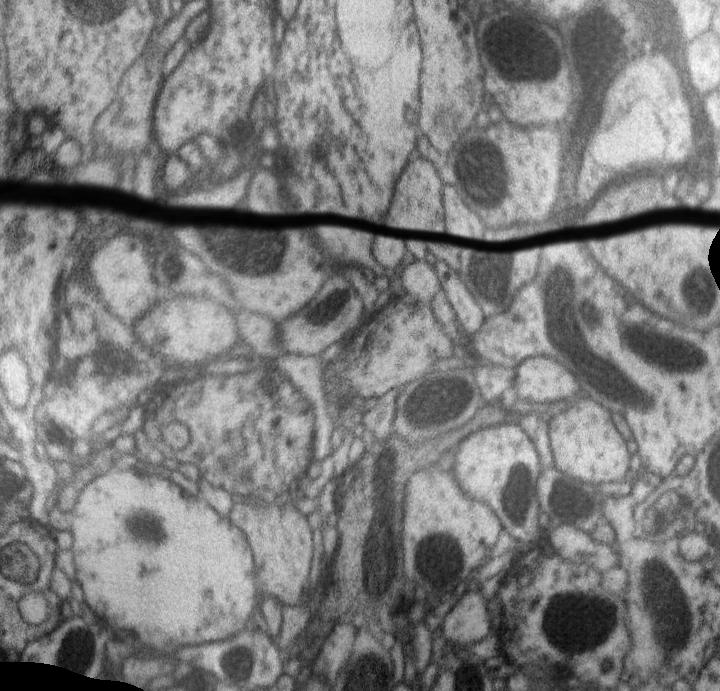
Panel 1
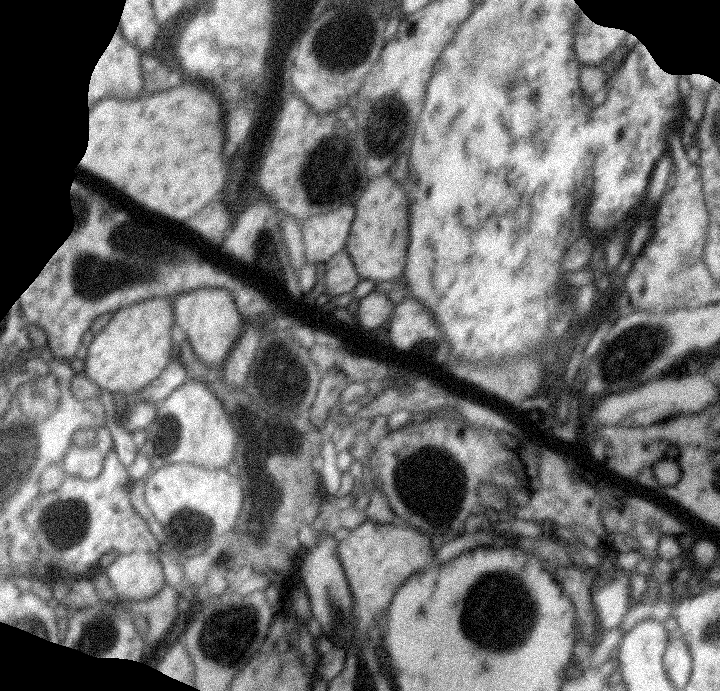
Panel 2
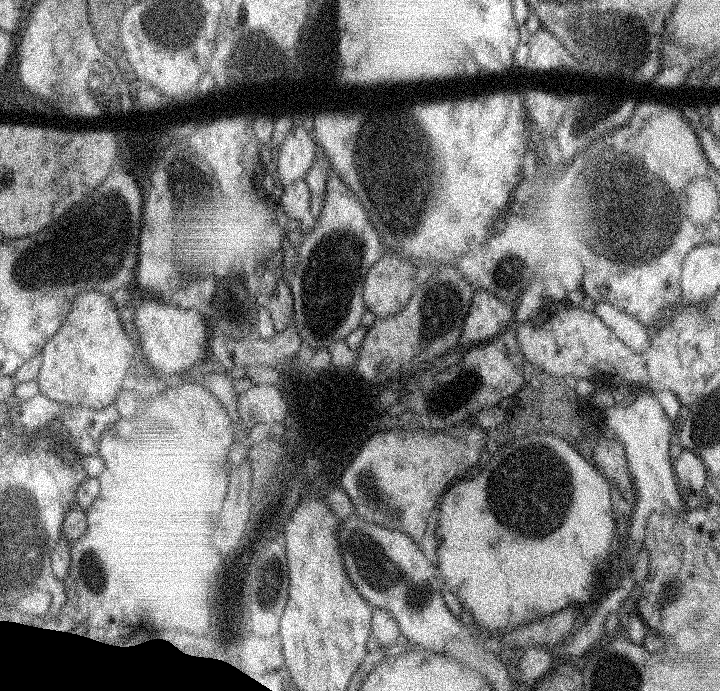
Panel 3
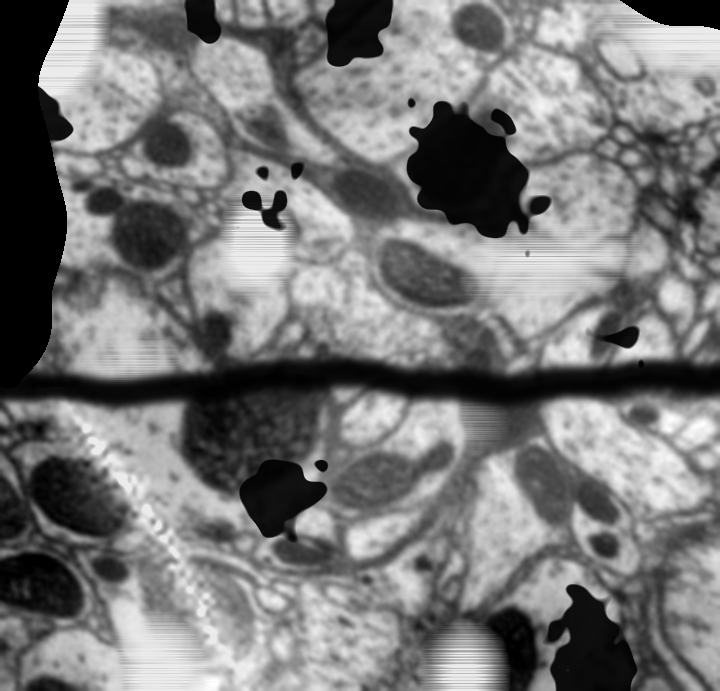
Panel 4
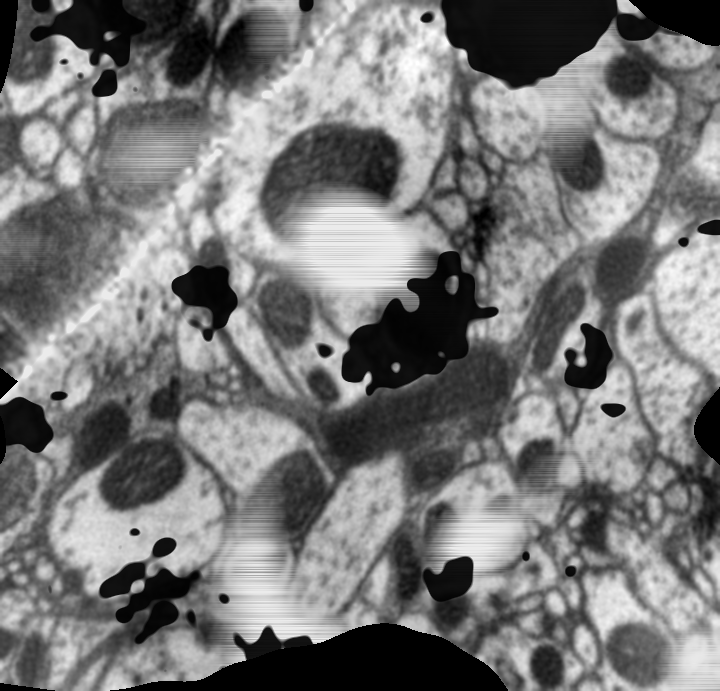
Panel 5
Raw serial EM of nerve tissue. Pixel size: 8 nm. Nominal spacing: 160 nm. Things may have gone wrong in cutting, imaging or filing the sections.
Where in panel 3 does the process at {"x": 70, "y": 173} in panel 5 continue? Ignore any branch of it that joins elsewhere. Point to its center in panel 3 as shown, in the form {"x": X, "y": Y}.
{"x": 706, "y": 269}

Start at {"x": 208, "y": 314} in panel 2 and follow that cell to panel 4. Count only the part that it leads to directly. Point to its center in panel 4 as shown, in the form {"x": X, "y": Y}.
{"x": 544, "y": 297}

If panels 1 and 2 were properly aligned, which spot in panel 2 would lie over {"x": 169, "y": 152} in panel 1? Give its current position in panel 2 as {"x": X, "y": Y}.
{"x": 624, "y": 269}

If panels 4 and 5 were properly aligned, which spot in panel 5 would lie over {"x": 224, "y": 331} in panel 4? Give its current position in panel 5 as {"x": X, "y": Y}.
{"x": 488, "y": 120}

